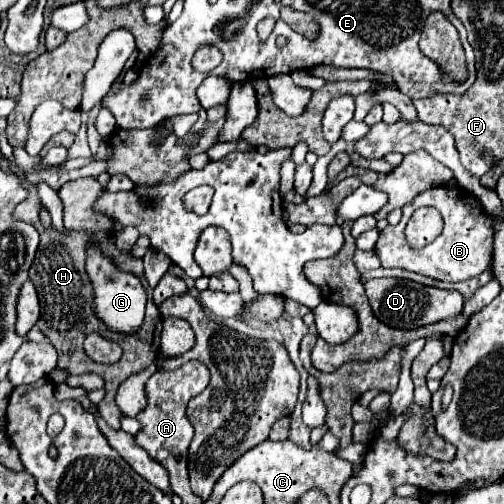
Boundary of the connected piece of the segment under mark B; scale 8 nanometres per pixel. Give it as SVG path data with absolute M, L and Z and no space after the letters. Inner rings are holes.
M436 187L428 189L414 197L410 205L402 209L402 221L398 225L388 225L384 231L380 231L378 243L374 247L374 253L378 255L382 267L400 267L408 269L438 281L466 281L489 268L493 260L494 221L488 213L482 213L476 199L460 189L460 187ZM420 207L434 207L440 211L444 219L444 229L440 237L436 237L430 245L422 249L412 249L404 237L404 227L412 213Z

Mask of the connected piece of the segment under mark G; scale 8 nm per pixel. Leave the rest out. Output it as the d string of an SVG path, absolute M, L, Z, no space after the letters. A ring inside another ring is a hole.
M88 243L86 255L86 273L94 287L94 315L114 333L134 335L140 331L146 313L146 291L140 279L128 271L122 271L110 257L102 255L100 247L94 243Z

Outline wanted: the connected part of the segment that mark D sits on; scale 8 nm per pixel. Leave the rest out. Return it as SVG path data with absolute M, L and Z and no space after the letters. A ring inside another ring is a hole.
M368 279L364 283L368 303L372 307L372 313L390 327L400 329L416 329L426 323L436 323L446 317L456 317L462 313L464 301L458 291L444 291L434 287L424 287L414 281L404 279Z

